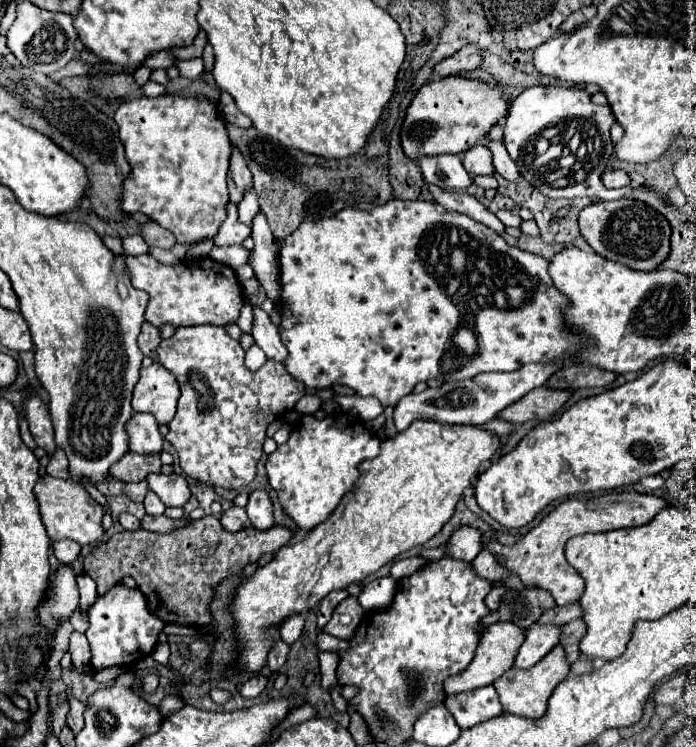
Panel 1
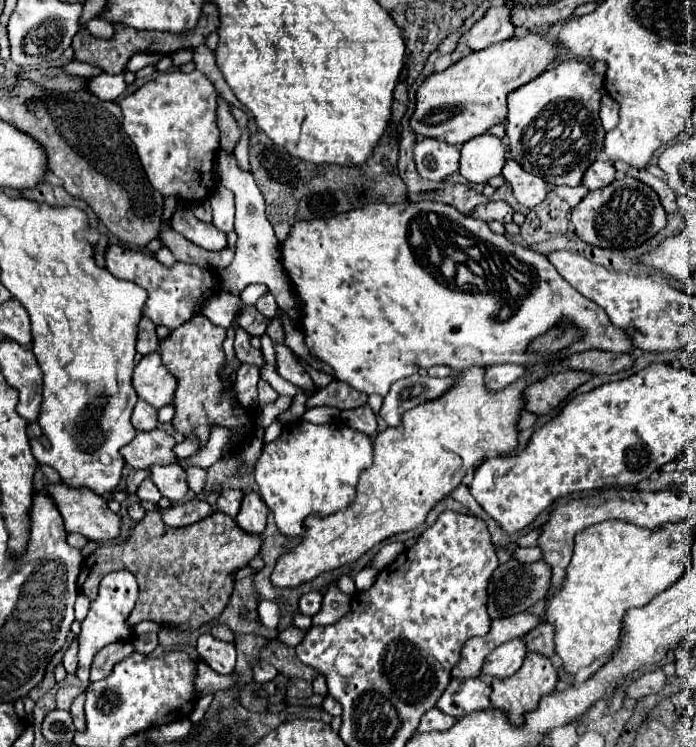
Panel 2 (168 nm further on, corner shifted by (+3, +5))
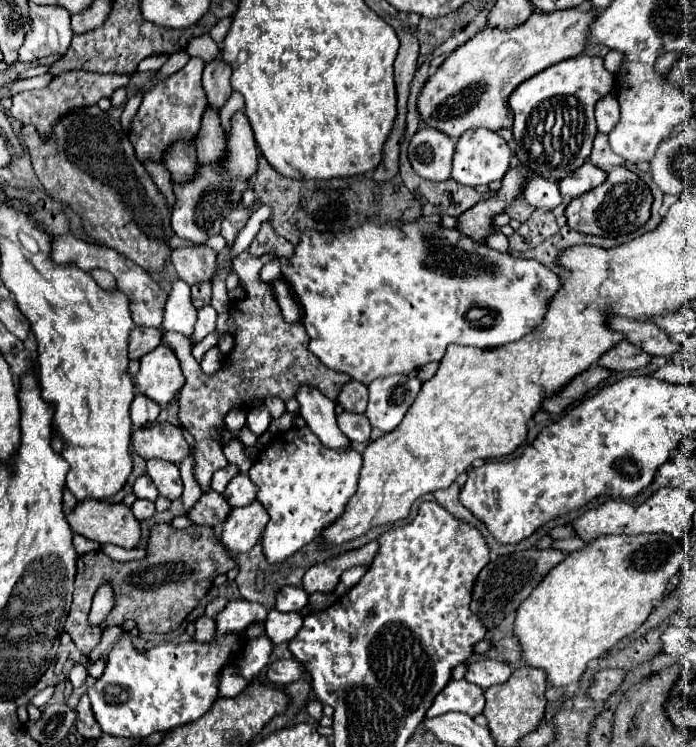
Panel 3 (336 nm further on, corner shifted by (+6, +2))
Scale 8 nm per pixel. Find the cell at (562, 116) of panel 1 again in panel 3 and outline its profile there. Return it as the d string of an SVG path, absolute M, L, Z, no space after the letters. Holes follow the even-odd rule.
M578 55L526 79L508 99L514 111L514 155L534 175L562 181L586 163L598 133L594 105L614 87L614 75L604 69L600 57Z

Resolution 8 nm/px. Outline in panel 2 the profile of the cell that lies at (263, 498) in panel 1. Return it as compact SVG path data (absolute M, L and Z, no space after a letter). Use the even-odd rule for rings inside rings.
M249 492L241 502L241 510L235 522L247 534L261 534L265 530L267 516L269 516L269 510L265 510L265 502L261 502L261 496L257 492Z

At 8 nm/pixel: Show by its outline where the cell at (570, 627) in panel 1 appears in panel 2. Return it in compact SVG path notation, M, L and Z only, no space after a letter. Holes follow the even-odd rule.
M547 622L529 630L523 636L523 640L525 640L527 652L537 652L547 658L553 658L553 626L547 626Z

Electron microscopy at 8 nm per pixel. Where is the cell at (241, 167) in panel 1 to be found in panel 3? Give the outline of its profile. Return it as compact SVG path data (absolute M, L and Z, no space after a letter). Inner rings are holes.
M216 59L204 67L202 83L204 83L206 97L208 97L208 105L222 109L224 101L230 99L230 95L232 95L230 75L232 75L232 71L222 59Z

